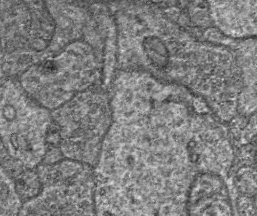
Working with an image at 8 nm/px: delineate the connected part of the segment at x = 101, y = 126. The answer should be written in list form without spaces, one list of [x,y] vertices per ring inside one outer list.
[[[89,88],[77,92],[69,101],[51,110],[53,121],[60,126],[61,140],[58,147],[64,158],[83,162],[91,167],[97,163],[102,138],[112,120],[110,97],[110,92]]]

